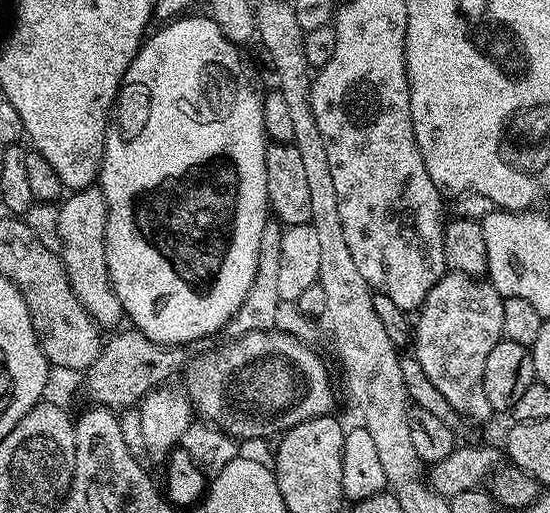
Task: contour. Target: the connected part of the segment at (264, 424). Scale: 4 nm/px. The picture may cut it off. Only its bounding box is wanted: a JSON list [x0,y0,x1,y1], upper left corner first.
[184,328,334,442]

